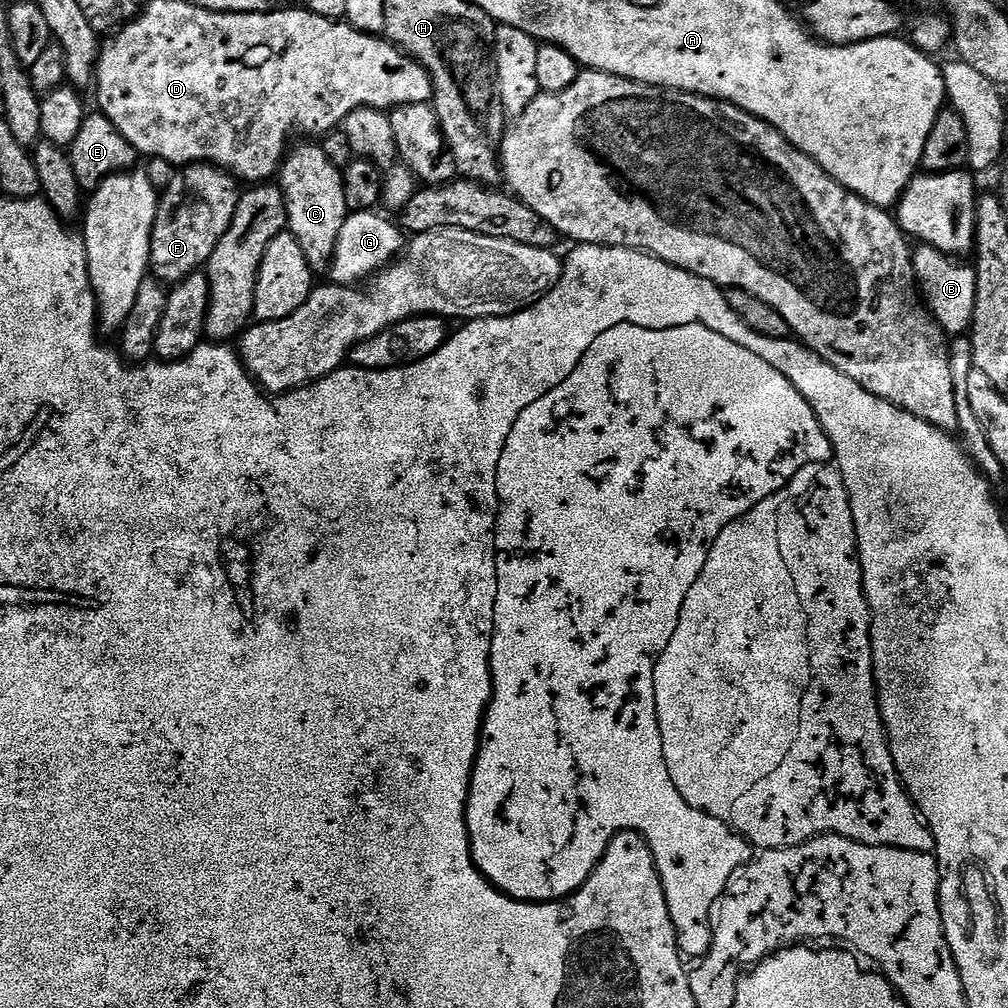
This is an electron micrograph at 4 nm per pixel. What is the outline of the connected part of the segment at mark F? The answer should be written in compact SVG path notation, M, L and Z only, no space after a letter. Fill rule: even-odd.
M204 170L200 176L200 193L195 196L180 184L172 184L159 193L160 205L154 218L150 242L150 272L165 285L175 286L190 274L207 265L210 254L222 242L222 234L230 230L237 197L228 189L229 177L216 170Z

